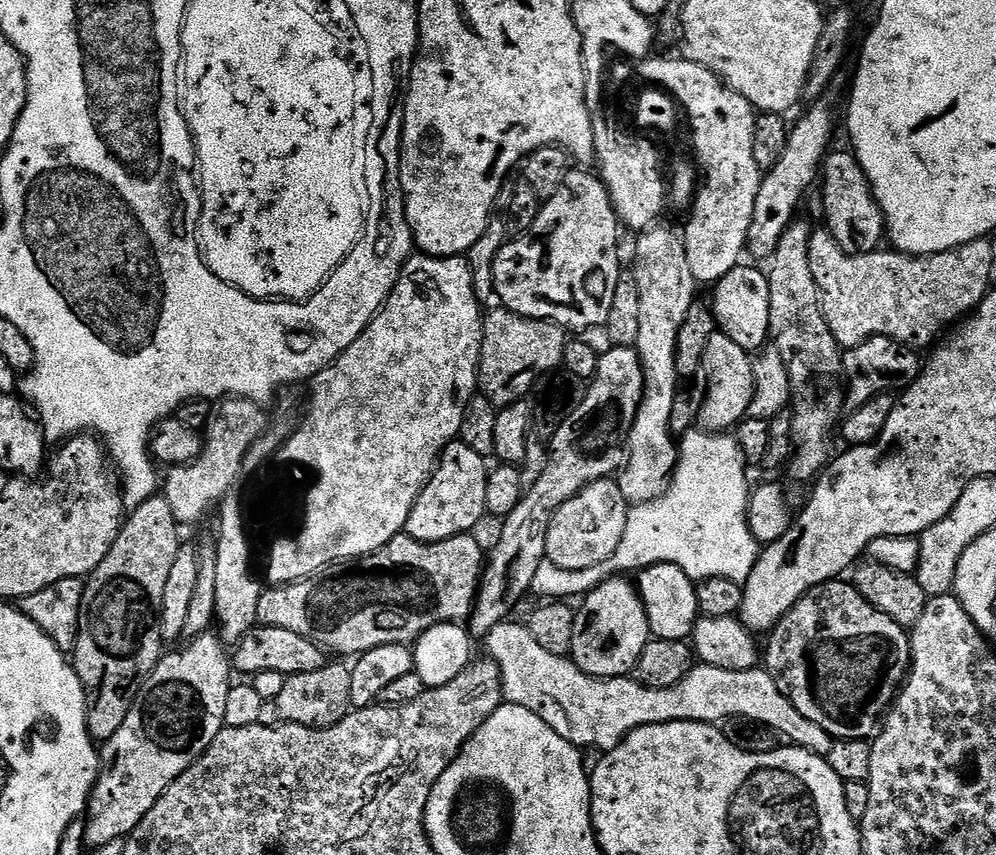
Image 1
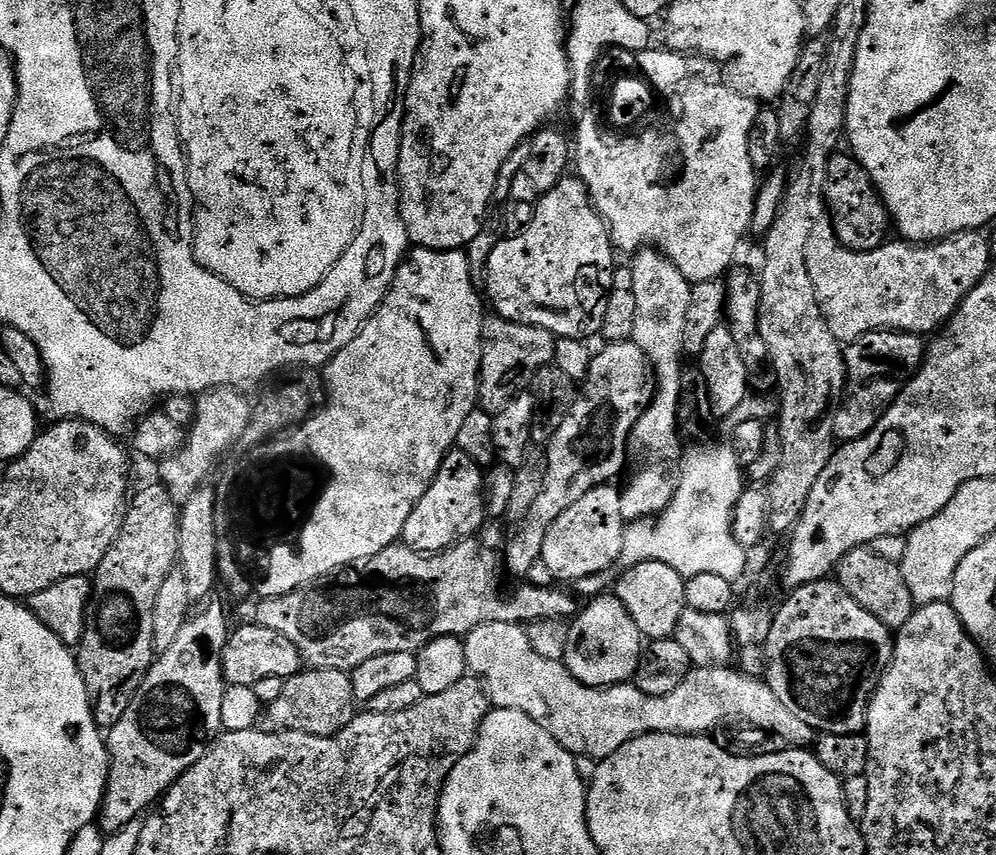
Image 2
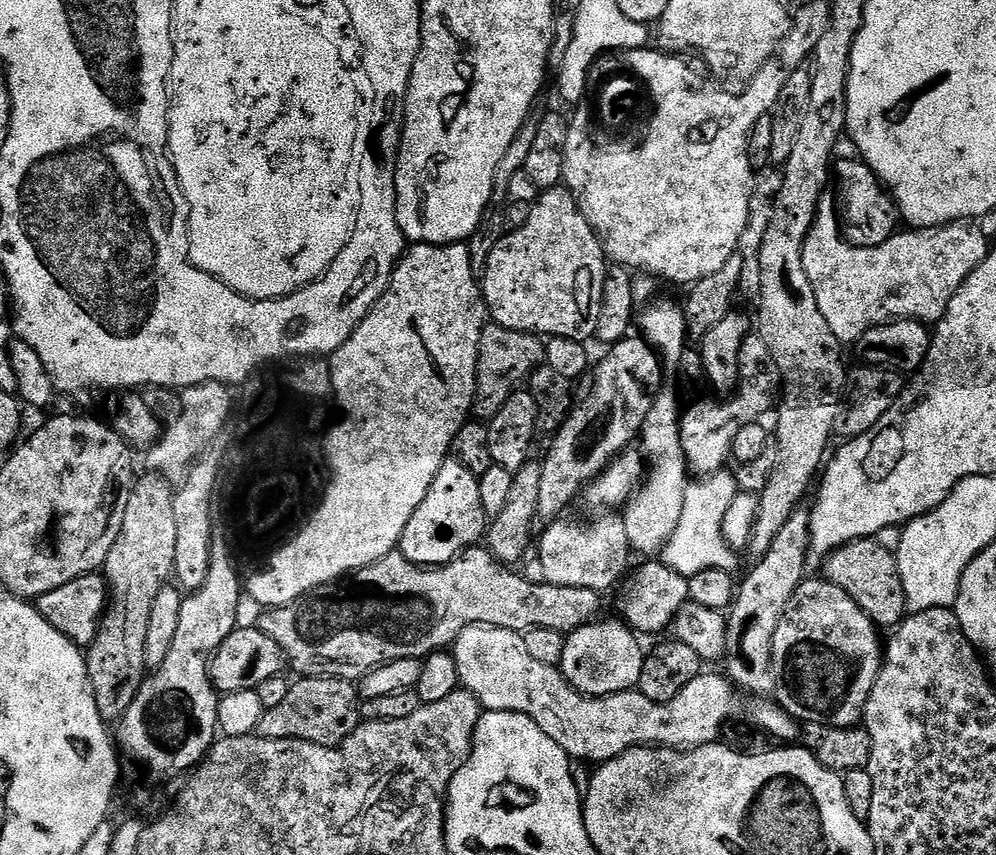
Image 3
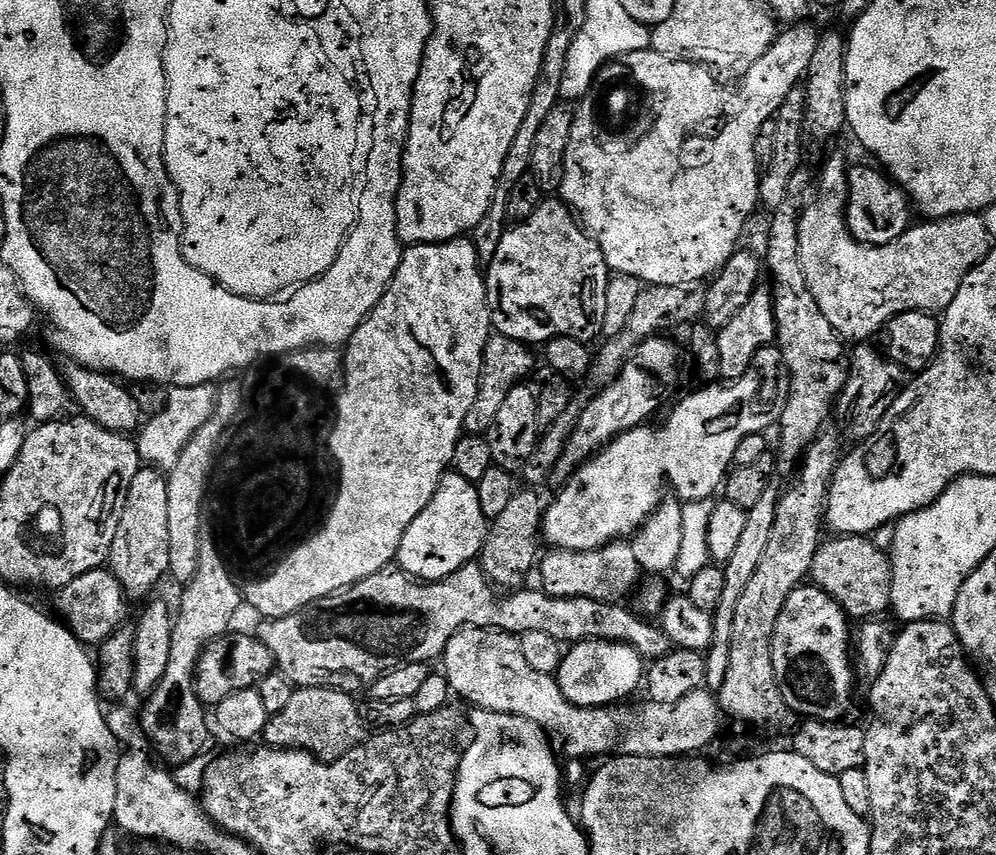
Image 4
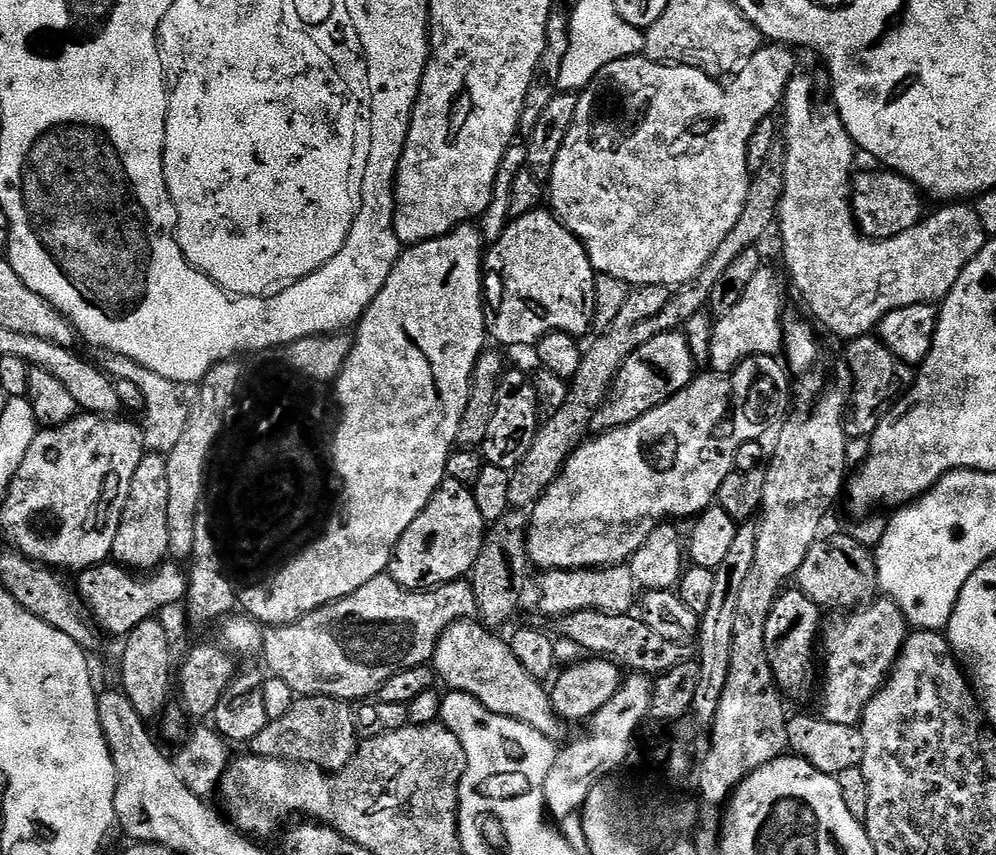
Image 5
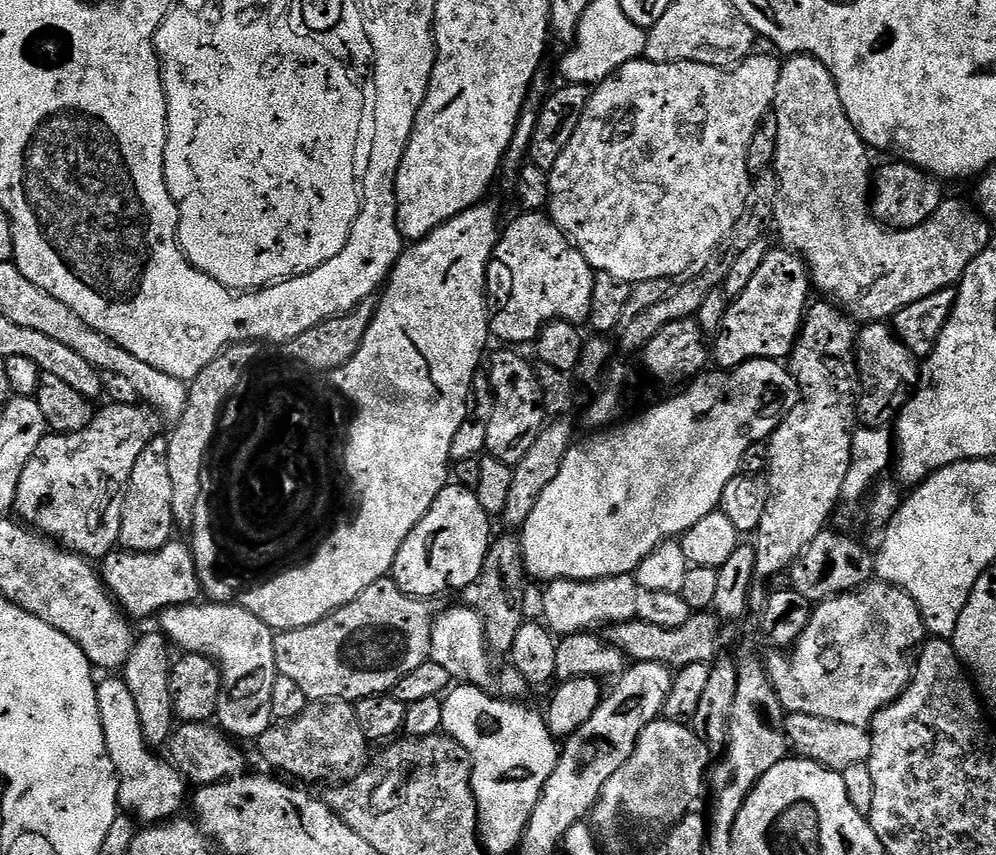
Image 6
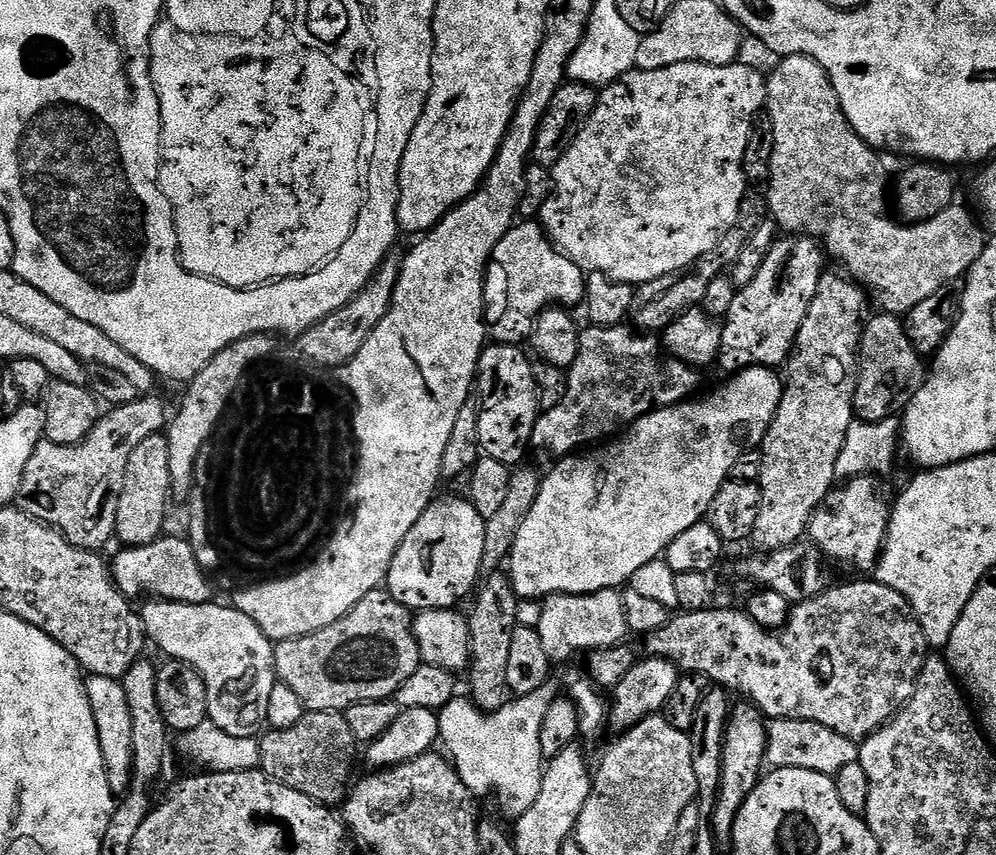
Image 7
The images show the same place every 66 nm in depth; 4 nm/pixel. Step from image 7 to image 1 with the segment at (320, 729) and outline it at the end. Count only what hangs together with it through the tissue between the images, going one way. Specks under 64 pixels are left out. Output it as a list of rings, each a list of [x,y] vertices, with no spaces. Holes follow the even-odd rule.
[[[325,662],[322,670],[310,670],[310,674],[294,674],[287,677],[282,686],[282,694],[271,702],[262,706],[259,723],[261,724],[297,724],[307,728],[329,728],[348,713],[353,711],[352,699],[350,698],[350,674],[351,667],[344,662],[332,664]]]

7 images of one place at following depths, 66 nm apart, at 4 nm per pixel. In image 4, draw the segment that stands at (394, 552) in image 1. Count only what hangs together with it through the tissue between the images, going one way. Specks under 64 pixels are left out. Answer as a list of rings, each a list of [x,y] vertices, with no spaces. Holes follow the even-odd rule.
[[[473,562],[462,566],[462,570],[458,570],[454,574],[450,574],[441,580],[431,582],[421,582],[412,579],[401,570],[398,566],[389,566],[378,570],[378,574],[370,574],[370,578],[362,578],[357,584],[351,584],[348,588],[344,588],[338,592],[330,593],[329,596],[322,597],[314,603],[298,609],[296,613],[290,614],[288,617],[278,617],[276,619],[261,619],[258,635],[262,646],[266,646],[266,650],[270,650],[270,654],[276,659],[276,668],[280,675],[287,678],[296,688],[337,688],[343,692],[353,694],[359,693],[361,690],[367,690],[378,678],[382,678],[382,674],[386,674],[390,670],[394,670],[403,664],[428,664],[432,659],[443,657],[444,647],[450,642],[450,638],[454,638],[456,632],[460,632],[463,628],[495,628],[498,632],[511,632],[513,634],[523,634],[530,630],[542,630],[542,634],[550,634],[550,638],[560,641],[565,646],[573,644],[581,644],[584,640],[609,640],[610,642],[618,642],[630,647],[645,662],[661,660],[667,653],[673,651],[673,644],[668,641],[666,634],[655,623],[649,622],[647,619],[641,618],[631,607],[623,608],[623,603],[617,602],[607,604],[601,600],[594,598],[558,598],[546,594],[542,590],[516,590],[511,594],[504,594],[499,600],[497,589],[490,583],[488,575],[484,573],[484,569],[479,563]]]

